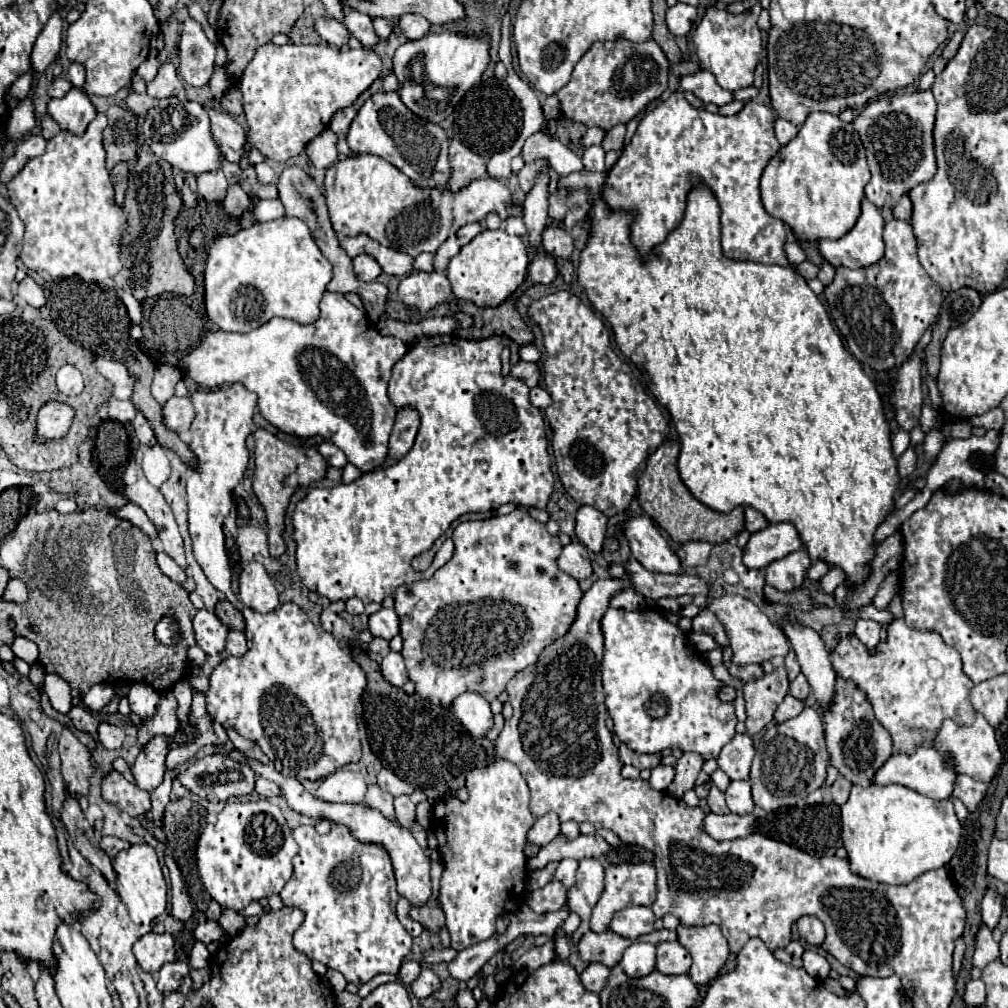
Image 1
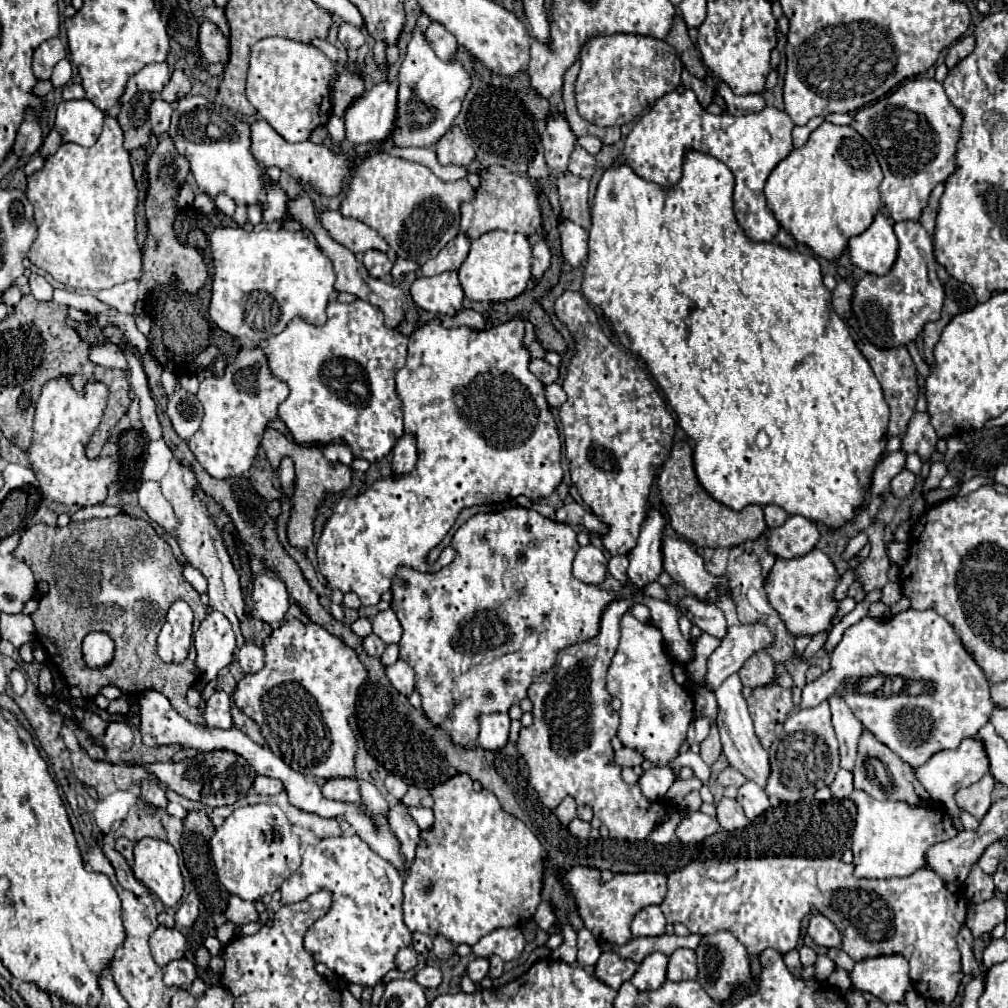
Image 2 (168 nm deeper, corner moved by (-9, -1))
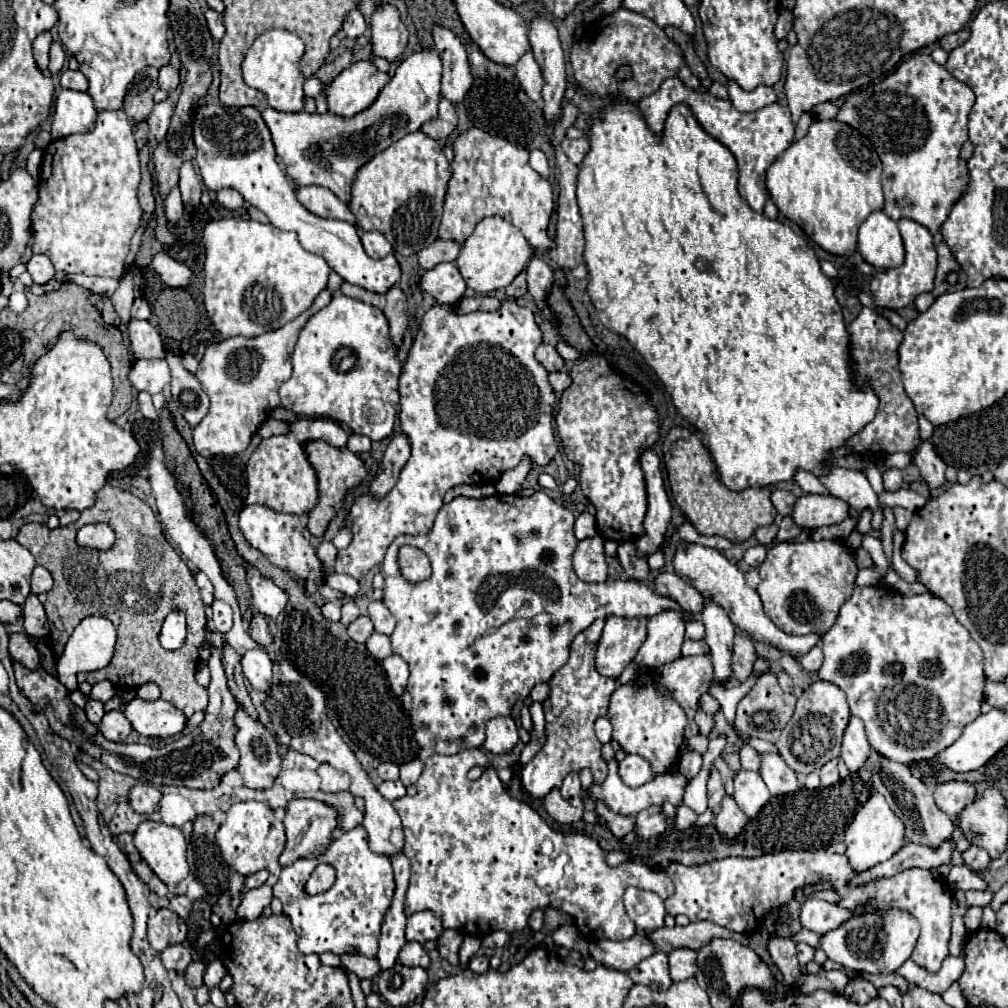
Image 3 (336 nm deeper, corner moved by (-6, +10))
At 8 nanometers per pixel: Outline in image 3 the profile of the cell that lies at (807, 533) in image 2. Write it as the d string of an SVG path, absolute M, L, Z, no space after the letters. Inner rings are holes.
M807 494L797 500L791 516L795 524L801 528L819 528L819 526L831 526L843 522L845 518L849 518L849 510L851 506L847 502L831 494L825 496Z

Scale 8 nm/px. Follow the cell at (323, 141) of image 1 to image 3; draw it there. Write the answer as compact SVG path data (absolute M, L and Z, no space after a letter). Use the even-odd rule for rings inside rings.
M307 78L303 84L305 96L311 96L311 98L317 98L321 94L321 88L323 88L323 84L317 78Z

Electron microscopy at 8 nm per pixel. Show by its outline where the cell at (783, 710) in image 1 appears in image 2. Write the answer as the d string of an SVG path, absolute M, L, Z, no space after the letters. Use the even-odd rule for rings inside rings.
M908 609L890 619L864 617L856 625L844 631L842 641L836 645L830 661L830 669L806 685L802 691L800 709L820 705L832 693L840 693L854 715L862 721L864 729L874 733L884 745L898 753L910 767L924 765L934 753L942 749L956 749L962 739L974 737L982 725L992 717L994 705L988 693L988 681L970 653L962 647L954 635L950 623L932 609L916 611Z

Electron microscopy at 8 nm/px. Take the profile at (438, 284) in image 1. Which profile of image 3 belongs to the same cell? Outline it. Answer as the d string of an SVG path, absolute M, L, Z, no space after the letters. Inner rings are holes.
M445 262L425 272L421 288L429 292L439 304L455 306L463 298L467 286L459 268L453 262Z

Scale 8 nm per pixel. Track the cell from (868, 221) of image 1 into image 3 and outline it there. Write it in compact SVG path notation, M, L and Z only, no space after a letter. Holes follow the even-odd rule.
M873 212L859 228L859 252L879 270L903 264L905 248L897 224L885 212Z

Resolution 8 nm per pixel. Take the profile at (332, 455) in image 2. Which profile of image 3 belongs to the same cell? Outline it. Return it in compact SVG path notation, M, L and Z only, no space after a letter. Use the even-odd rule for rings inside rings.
M301 418L289 422L289 432L271 436L261 440L261 444L253 450L247 462L247 496L245 504L261 504L269 506L277 512L301 514L315 508L319 498L317 492L317 474L305 454L305 444L311 440L325 440L331 446L345 446L349 434L329 418Z

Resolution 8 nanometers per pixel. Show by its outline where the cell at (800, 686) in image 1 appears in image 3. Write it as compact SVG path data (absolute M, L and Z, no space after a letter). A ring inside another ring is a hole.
M817 644L817 646L813 646L801 660L801 666L805 668L805 670L809 670L809 672L817 672L819 670L819 666L823 664L823 652L821 652L821 644Z

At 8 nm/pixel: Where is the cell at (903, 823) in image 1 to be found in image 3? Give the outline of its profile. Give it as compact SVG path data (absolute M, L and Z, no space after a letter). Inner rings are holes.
M873 794L863 806L861 810L855 814L851 826L845 832L845 846L847 846L847 860L849 866L855 872L863 872L869 870L871 866L889 860L899 848L905 846L905 838L903 838L903 824L901 820L891 812L891 808L887 806L885 798L881 794Z

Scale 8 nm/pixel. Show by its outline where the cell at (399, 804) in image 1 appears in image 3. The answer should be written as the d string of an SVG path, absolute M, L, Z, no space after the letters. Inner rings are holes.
M415 756L415 758L411 758L411 762L405 762L399 767L399 779L405 786L409 786L409 784L417 782L421 772L423 772L423 762L419 756Z

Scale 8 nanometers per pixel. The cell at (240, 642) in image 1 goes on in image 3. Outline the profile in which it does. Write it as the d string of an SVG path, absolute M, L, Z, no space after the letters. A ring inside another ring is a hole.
M255 648L255 650L249 650L243 660L243 674L245 678L249 680L249 684L259 690L259 692L265 692L265 694L271 694L271 682L273 682L273 666L275 662L271 660L271 656L261 650L261 648Z

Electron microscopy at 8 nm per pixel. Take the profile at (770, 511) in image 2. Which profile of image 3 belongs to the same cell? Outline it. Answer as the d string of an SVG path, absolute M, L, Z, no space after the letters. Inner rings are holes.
M773 490L773 494L771 494L771 502L777 508L779 516L791 514L791 510L795 506L795 500L797 500L797 496L789 490Z

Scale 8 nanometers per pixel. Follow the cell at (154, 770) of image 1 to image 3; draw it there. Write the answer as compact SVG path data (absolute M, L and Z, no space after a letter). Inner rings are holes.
M137 784L129 792L129 806L139 814L151 814L161 800L161 792L151 784Z

